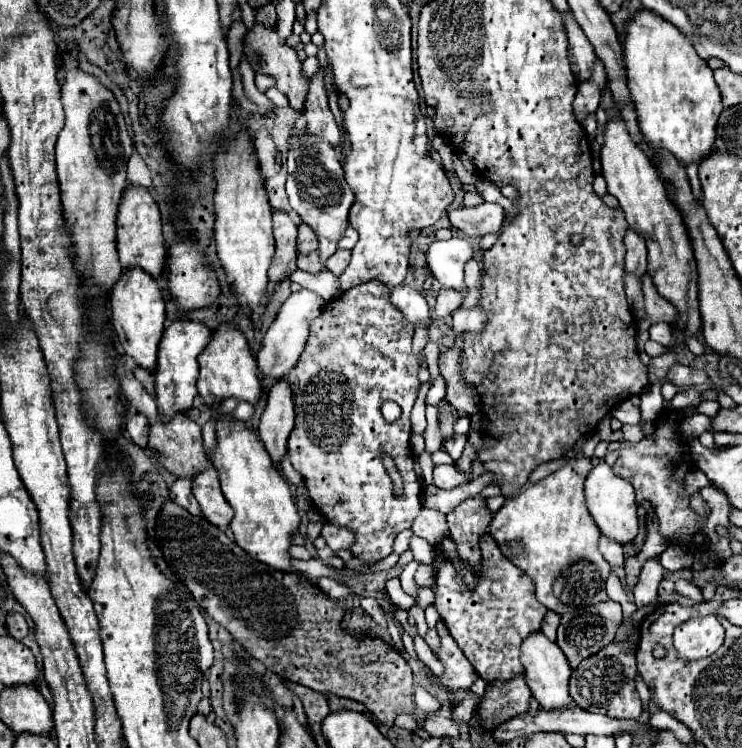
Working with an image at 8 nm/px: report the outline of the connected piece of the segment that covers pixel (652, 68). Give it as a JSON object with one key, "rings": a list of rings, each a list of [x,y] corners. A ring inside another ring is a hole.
{"rings":[[[645,10],[637,12],[627,26],[623,56],[639,130],[649,148],[671,152],[683,166],[705,160],[713,150],[715,126],[723,110],[707,60],[697,56],[693,44],[673,24]]]}

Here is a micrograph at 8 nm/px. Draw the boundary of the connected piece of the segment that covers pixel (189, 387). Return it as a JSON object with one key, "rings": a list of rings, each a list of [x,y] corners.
{"rings":[[[181,318],[173,322],[159,342],[159,360],[155,370],[155,400],[159,406],[159,414],[169,420],[177,412],[185,412],[193,406],[193,398],[197,396],[197,376],[199,376],[199,364],[197,356],[205,350],[205,346],[211,340],[211,330],[205,322],[195,322],[189,318]]]}

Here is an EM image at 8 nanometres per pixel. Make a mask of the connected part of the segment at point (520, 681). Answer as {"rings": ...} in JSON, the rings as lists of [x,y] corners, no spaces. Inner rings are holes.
{"rings":[[[523,674],[505,682],[491,682],[487,684],[487,690],[477,706],[479,722],[483,728],[491,730],[509,718],[525,714],[529,710],[529,702],[531,690]]]}

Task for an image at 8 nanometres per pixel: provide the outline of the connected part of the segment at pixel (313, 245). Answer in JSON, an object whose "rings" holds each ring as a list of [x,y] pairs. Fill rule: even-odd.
{"rings":[[[301,222],[299,224],[299,238],[297,238],[297,252],[309,254],[313,250],[317,250],[317,236],[305,222]]]}

